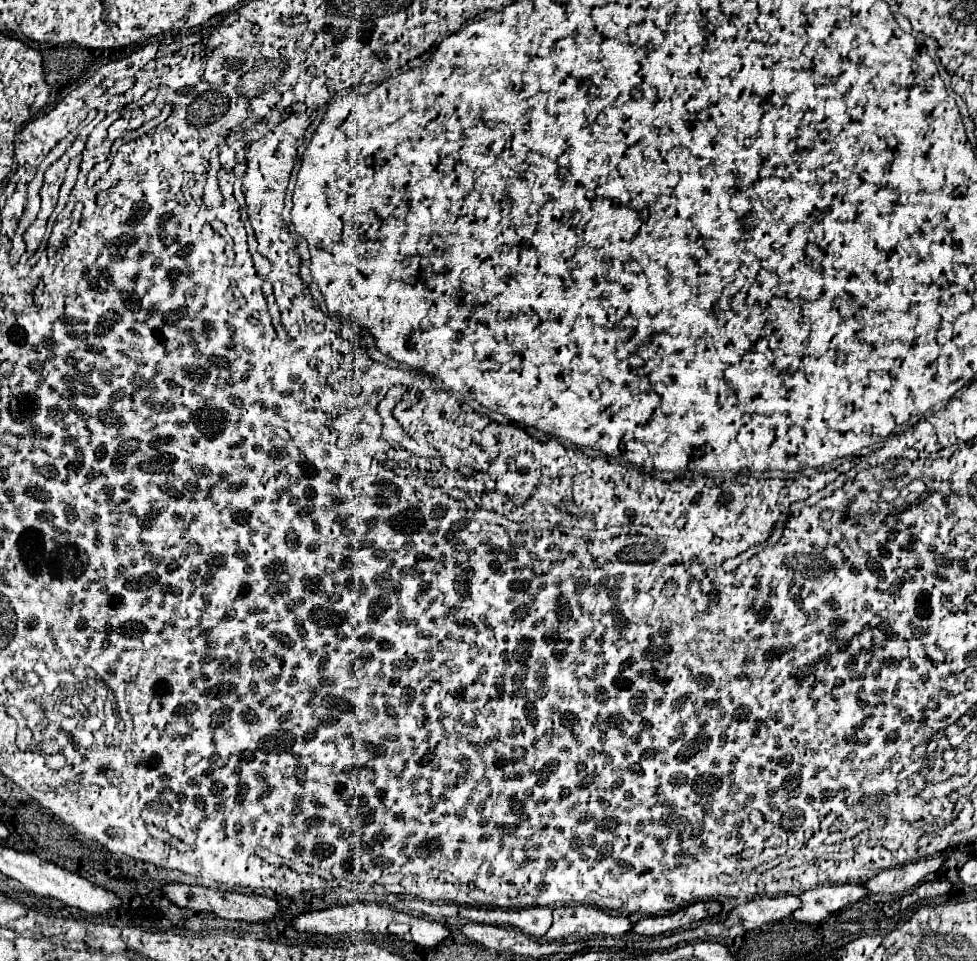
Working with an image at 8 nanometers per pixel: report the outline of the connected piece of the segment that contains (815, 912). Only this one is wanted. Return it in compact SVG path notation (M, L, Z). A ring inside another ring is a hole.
M828 885L804 891L800 895L802 906L793 912L796 921L824 921L844 907L849 909L866 895L866 889L860 885Z

